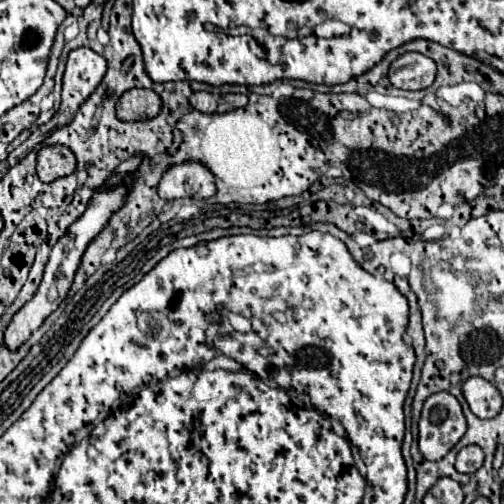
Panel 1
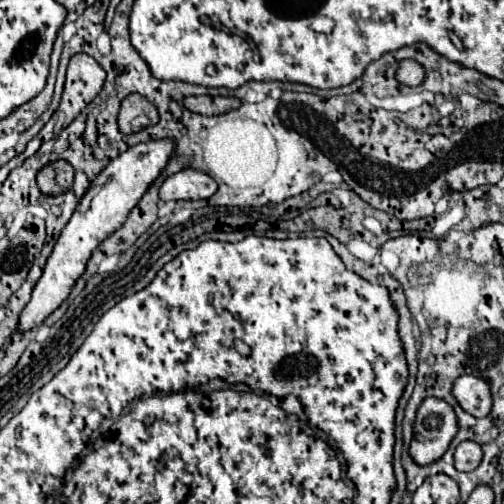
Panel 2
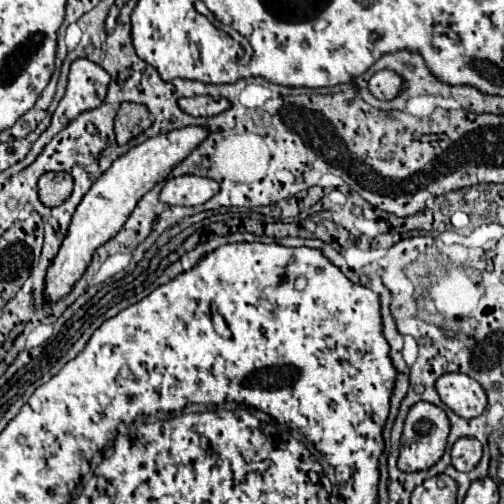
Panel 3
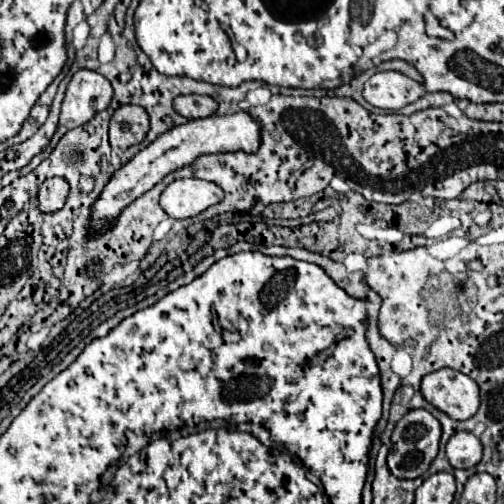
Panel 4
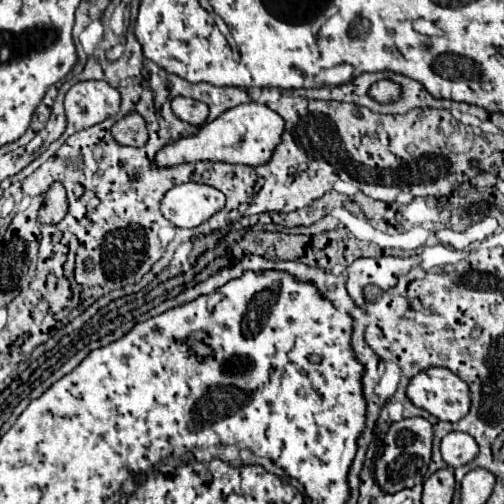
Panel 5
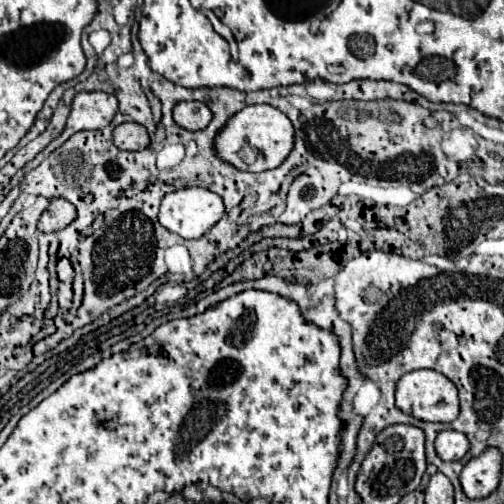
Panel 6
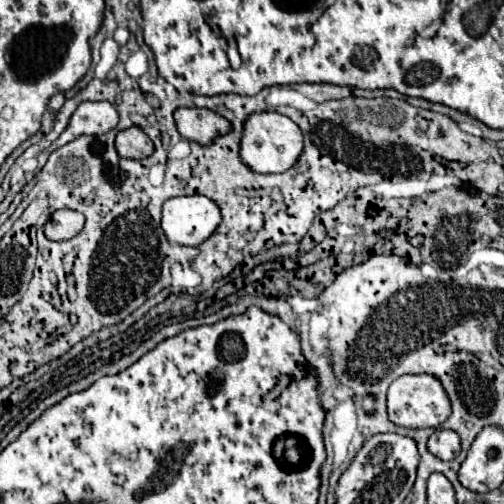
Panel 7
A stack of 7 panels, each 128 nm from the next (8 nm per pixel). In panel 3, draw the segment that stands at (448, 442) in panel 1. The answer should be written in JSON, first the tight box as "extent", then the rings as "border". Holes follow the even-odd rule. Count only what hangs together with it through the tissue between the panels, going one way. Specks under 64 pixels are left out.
{"extent":[398,402,448,472],"border":[[[428,402],[414,404],[404,420],[398,468],[402,472],[418,472],[418,470],[426,470],[426,468],[434,466],[440,460],[440,456],[444,454],[446,438],[448,438],[448,418],[446,418],[444,410],[440,410],[438,406],[428,404]]]}

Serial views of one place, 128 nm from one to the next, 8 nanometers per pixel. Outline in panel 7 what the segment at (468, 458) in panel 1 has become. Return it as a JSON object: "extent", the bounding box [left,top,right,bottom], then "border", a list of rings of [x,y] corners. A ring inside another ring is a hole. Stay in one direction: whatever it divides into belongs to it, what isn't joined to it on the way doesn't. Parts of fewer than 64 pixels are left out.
{"extent":[428,430,460,460],"border":[[[436,430],[428,440],[428,452],[440,460],[452,460],[460,452],[460,436],[452,430]]]}

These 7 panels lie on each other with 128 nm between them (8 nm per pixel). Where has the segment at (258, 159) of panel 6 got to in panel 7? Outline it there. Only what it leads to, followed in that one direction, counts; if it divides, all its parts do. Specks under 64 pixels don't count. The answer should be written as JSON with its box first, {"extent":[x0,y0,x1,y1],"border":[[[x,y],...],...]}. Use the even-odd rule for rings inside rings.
{"extent":[240,112,304,172],"border":[[[260,112],[252,114],[244,124],[244,136],[240,142],[240,158],[248,164],[254,172],[286,172],[292,168],[304,148],[302,130],[288,118],[278,112]]]}

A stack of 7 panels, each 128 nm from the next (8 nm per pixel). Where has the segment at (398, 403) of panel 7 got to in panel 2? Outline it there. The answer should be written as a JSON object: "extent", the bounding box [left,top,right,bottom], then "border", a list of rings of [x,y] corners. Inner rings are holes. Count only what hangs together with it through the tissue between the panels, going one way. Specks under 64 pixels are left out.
{"extent":[452,376,492,418],"border":[[[460,376],[454,380],[452,396],[462,406],[464,412],[484,418],[492,410],[492,394],[488,384],[476,376]]]}

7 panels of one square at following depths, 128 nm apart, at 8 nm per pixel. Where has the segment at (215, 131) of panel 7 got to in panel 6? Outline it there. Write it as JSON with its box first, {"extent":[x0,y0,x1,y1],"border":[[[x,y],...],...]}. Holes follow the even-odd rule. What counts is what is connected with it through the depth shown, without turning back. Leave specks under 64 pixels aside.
{"extent":[174,102,212,132],"border":[[[180,102],[174,108],[174,120],[184,130],[196,132],[196,130],[204,130],[210,124],[212,112],[202,102]]]}

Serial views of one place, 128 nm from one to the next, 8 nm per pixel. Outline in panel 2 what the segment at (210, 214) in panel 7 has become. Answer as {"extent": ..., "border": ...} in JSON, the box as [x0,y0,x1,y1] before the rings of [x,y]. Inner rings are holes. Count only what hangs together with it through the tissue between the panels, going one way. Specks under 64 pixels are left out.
{"extent":[160,168,218,202],"border":[[[184,168],[172,176],[168,176],[162,186],[160,186],[160,198],[164,202],[168,200],[202,200],[210,198],[218,190],[214,178],[208,174],[194,170],[194,168]]]}

